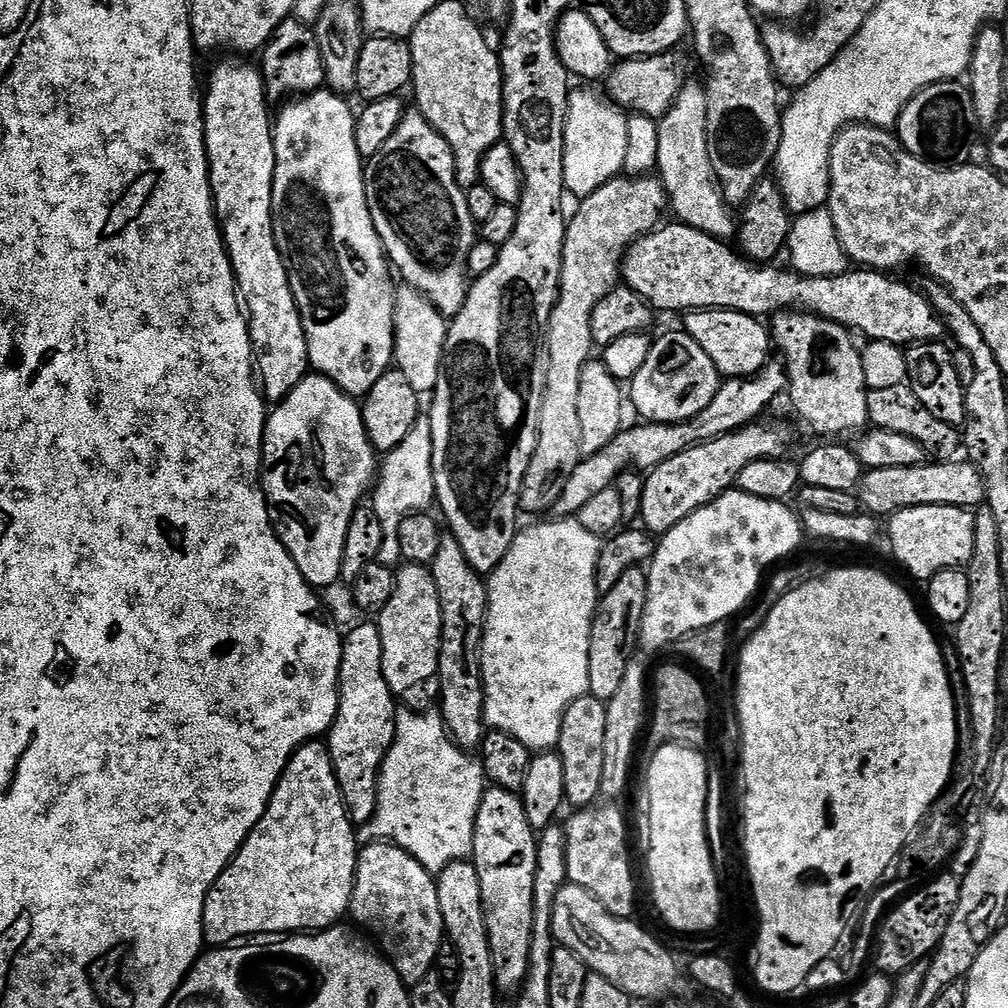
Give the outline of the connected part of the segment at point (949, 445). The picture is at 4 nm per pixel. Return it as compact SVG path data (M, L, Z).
M907 383L871 389L868 393L868 419L872 428L890 430L894 434L904 434L906 438L912 438L914 442L921 444L925 453L936 462L957 459L962 448L961 429L930 414L930 410L926 410L926 406L918 402L918 394L914 394L914 390L908 387Z

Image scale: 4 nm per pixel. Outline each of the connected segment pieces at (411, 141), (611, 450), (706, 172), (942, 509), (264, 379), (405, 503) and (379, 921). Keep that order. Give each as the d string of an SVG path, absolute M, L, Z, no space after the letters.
M405 111L404 120L398 126L398 130L394 130L394 135L390 138L390 142L386 142L386 146L382 146L382 150L378 154L367 157L364 165L364 185L366 186L366 202L370 206L370 218L378 230L380 240L384 243L384 254L388 257L391 267L398 273L399 279L401 276L401 278L404 279L401 281L403 281L405 285L416 288L421 292L444 317L451 318L458 315L468 297L468 289L470 287L468 259L470 258L470 250L474 247L478 239L478 225L476 221L470 218L468 198L465 189L460 187L460 183L456 177L454 154L450 150L450 146L440 137L438 130L434 130L434 126L430 126L430 122L420 111Z
M770 362L757 376L751 378L728 378L723 381L714 394L714 402L702 410L693 420L683 420L677 424L637 423L637 428L625 427L598 454L584 456L580 464L566 478L566 486L558 498L554 512L560 518L572 518L590 498L595 498L600 491L613 487L623 472L633 468L651 470L662 462L674 458L674 454L682 454L682 450L693 448L695 444L704 444L719 436L730 436L739 428L747 428L749 424L759 421L760 416L779 396L785 395L788 387L788 374L780 362Z
M685 83L680 89L678 98L670 106L665 116L660 117L660 129L658 130L658 179L664 186L670 208L676 211L675 219L681 224L688 224L692 228L702 230L711 236L717 236L719 240L731 241L738 232L738 220L733 209L724 198L724 192L720 188L720 182L716 178L716 171L710 162L710 150L708 149L708 93L705 85Z
M914 506L913 508L904 508L901 512L896 512L887 521L888 524L888 540L892 543L892 552L896 555L896 560L909 572L912 576L917 576L921 582L927 582L932 579L934 574L938 574L947 568L963 569L974 554L974 515L967 508L955 508L954 506Z
M220 64L216 69L212 72L212 77L208 80L208 92L206 88L206 95L202 100L204 106L204 149L208 151L208 179L212 182L212 195L214 197L214 207L216 209L216 219L222 225L222 235L224 237L224 247L228 250L228 257L232 260L232 272L236 275L236 287L238 289L239 295L242 297L243 307L246 309L246 315L248 318L248 333L252 336L252 358L254 361L254 371L258 377L259 387L262 389L263 395L267 397L269 401L279 402L281 400L285 400L290 393L294 390L294 386L298 386L298 382L302 382L304 377L309 375L310 365L308 362L308 339L306 338L306 334L304 333L304 327L302 326L302 318L300 317L300 311L298 310L298 306L296 305L296 299L294 298L294 294L292 293L292 287L290 286L290 282L288 281L288 271L286 270L286 266L284 265L284 259L282 258L282 254L278 250L278 246L276 245L276 235L274 234L274 230L272 229L272 187L274 186L274 166L276 165L276 155L274 154L274 142L272 141L272 134L274 131L274 120L270 115L268 117L268 107L270 107L270 101L268 98L268 93L264 90L264 77L259 69L259 67L253 66L252 68L248 64Z
M422 414L414 430L410 430L405 440L398 442L396 449L387 453L379 465L378 479L374 484L374 495L371 497L370 506L382 522L382 550L378 550L378 563L382 566L395 569L401 563L398 526L402 526L402 518L406 518L411 512L422 512L433 507L436 499L434 470L432 469L433 454L430 422L428 416Z
M373 842L359 849L350 916L353 916L351 919L375 941L379 951L387 957L392 968L400 976L400 981L406 986L422 982L433 971L432 963L440 952L440 943L443 945L446 940L442 906L438 906L436 876L427 872L422 862L415 860L406 850L387 842Z

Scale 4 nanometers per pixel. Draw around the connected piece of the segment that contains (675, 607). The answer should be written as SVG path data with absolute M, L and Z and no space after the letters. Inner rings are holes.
M729 490L659 537L646 568L648 601L640 619L639 643L648 648L669 647L702 626L731 621L747 608L769 569L787 561L800 544L802 520L788 506Z

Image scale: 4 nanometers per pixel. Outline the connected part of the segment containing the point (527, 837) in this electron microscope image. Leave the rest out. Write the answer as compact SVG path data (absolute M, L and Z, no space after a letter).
M489 787L478 806L476 825L474 826L474 846L471 863L478 870L478 882L482 886L482 910L486 918L486 930L490 938L490 954L494 962L494 978L501 993L515 993L524 984L528 976L530 960L530 942L534 926L534 874L536 873L537 833L533 831L526 818L521 797L504 788Z

